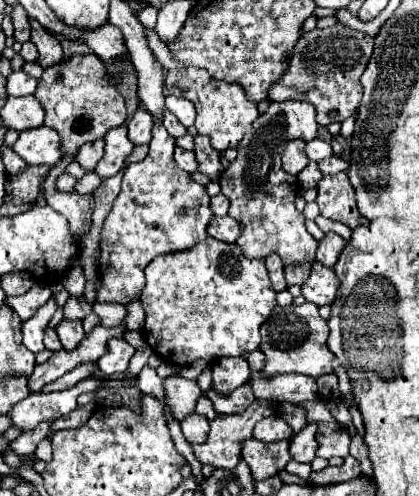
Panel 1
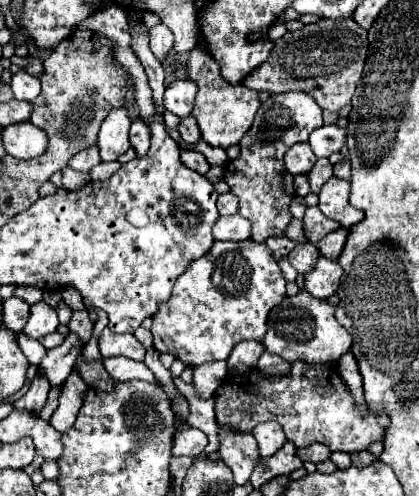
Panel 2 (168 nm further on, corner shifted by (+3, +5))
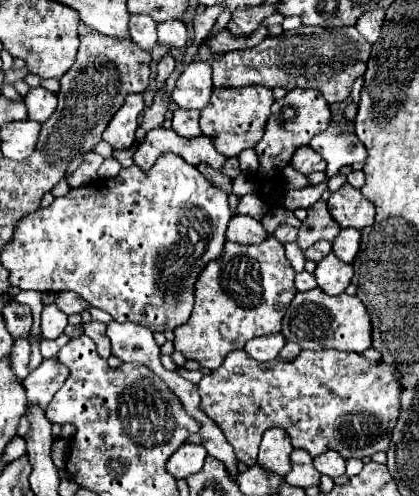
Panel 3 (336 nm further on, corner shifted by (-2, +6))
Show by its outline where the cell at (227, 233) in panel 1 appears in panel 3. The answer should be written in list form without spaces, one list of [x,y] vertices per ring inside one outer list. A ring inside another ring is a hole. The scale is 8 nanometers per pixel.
[[[235,216],[229,222],[227,228],[227,240],[237,242],[237,244],[259,244],[267,238],[269,234],[261,226],[261,222],[253,220],[251,216]]]

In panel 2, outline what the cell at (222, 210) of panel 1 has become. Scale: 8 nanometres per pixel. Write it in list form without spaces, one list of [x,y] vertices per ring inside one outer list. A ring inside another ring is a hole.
[[[232,193],[218,195],[218,213],[220,215],[234,215],[238,211],[238,197]]]

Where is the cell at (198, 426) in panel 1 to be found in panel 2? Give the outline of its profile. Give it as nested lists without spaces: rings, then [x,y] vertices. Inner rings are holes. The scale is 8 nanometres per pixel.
[[[188,427],[188,429],[176,433],[172,455],[190,455],[190,457],[196,457],[196,455],[200,455],[204,451],[206,445],[208,445],[206,433],[196,429],[196,427]]]

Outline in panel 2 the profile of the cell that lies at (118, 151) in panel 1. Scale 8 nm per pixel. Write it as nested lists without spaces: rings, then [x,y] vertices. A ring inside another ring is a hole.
[[[124,107],[114,109],[104,119],[104,125],[100,127],[100,135],[98,135],[102,161],[116,161],[130,147],[128,129],[130,129],[130,119]]]

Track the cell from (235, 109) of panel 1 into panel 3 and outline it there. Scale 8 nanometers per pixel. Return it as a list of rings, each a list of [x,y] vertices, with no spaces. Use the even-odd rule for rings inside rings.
[[[265,86],[215,90],[209,104],[201,110],[201,132],[213,140],[217,152],[225,156],[239,156],[243,150],[255,148],[255,144],[263,138],[273,102],[273,90]]]

